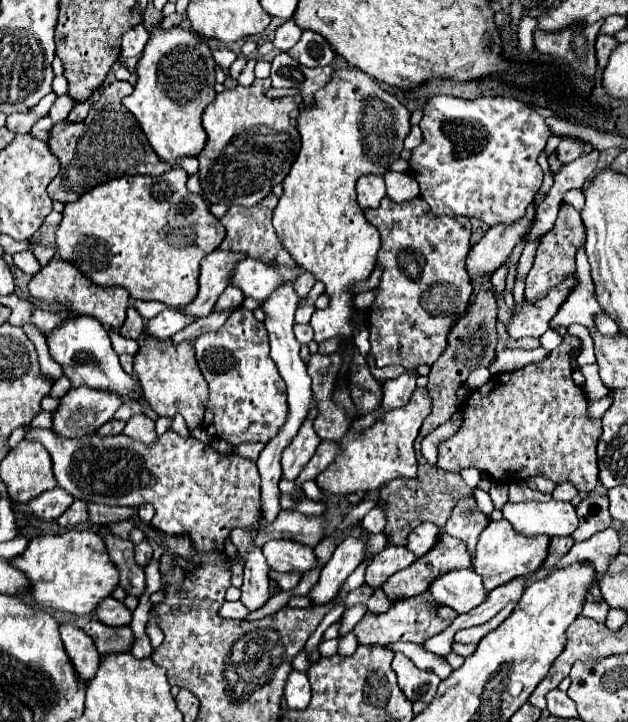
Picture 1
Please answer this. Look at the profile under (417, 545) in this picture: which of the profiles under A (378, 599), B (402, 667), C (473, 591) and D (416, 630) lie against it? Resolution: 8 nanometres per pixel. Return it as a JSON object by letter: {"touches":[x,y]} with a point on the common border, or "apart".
{"A":"apart","B":"apart","C":"apart","D":"apart"}

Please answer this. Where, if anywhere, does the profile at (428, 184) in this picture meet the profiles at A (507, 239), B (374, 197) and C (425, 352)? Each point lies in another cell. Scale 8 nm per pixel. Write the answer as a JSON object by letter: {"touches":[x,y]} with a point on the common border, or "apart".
{"A":{"touches":[516,221]},"B":"apart","C":{"touches":[443,214]}}

